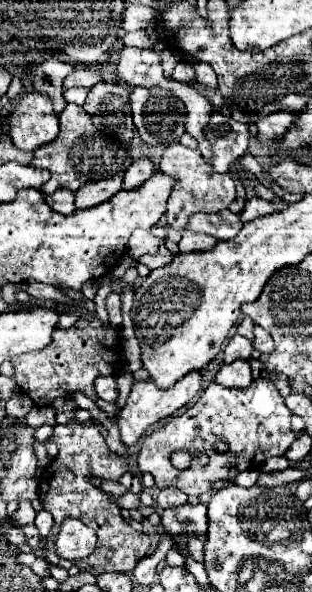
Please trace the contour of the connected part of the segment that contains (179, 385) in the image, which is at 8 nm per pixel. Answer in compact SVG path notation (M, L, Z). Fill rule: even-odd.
M194 371L194 373L188 373L186 377L182 377L180 381L176 381L170 389L158 389L152 381L140 381L140 383L134 383L132 385L132 391L130 391L130 397L126 401L126 407L120 411L116 423L118 423L118 429L120 429L120 441L124 445L136 445L136 441L142 437L142 433L154 425L156 421L164 419L164 417L170 417L174 415L178 409L182 409L184 405L188 405L200 391L200 385L202 385L202 379L200 379L200 373Z

